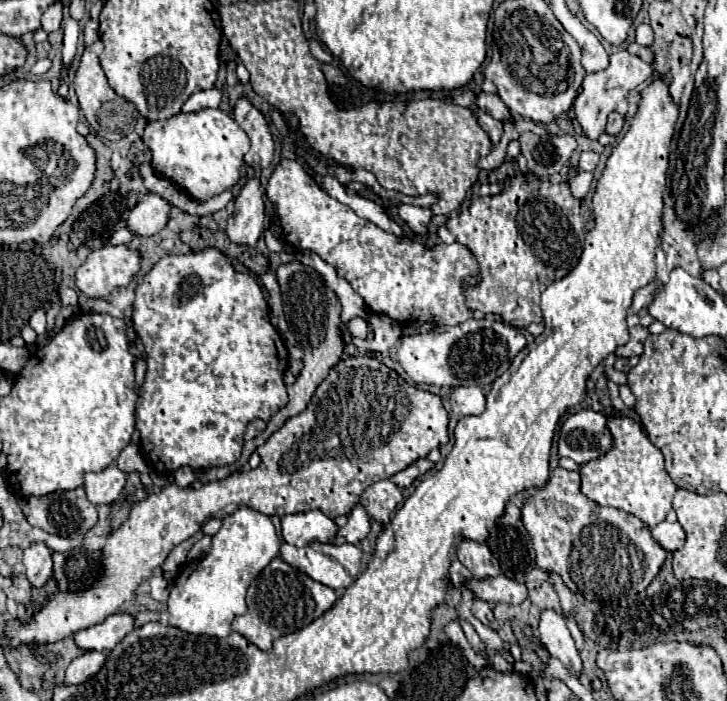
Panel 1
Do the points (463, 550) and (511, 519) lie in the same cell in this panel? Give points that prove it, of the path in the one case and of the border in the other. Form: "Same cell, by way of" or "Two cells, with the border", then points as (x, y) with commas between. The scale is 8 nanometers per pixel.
Two cells, with the border (486, 542), (486, 544), (489, 546), (489, 549), (491, 550), (491, 553), (499, 560), (502, 569), (502, 574)

